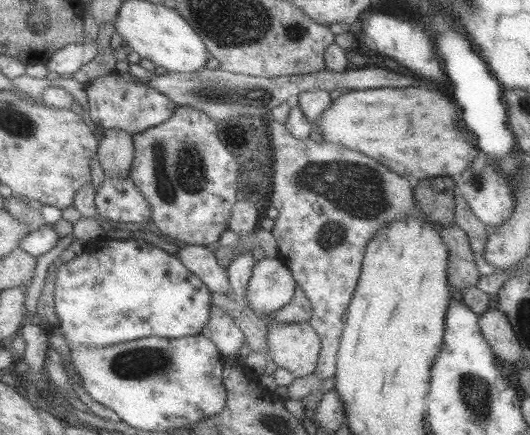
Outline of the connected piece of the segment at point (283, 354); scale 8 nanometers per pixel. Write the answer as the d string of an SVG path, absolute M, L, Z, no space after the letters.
M269 318L268 353L279 367L291 371L296 378L317 371L322 352L322 337L309 322L278 322Z

